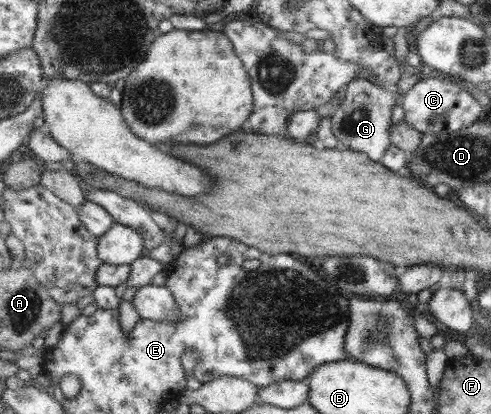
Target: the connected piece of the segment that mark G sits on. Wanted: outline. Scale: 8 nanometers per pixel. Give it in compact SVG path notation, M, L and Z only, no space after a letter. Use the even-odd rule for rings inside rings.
M359 78L350 81L345 86L343 101L330 117L330 132L336 139L339 148L363 152L372 162L379 162L383 153L392 143L389 140L389 127L391 127L391 109L399 105L396 89L381 88Z

